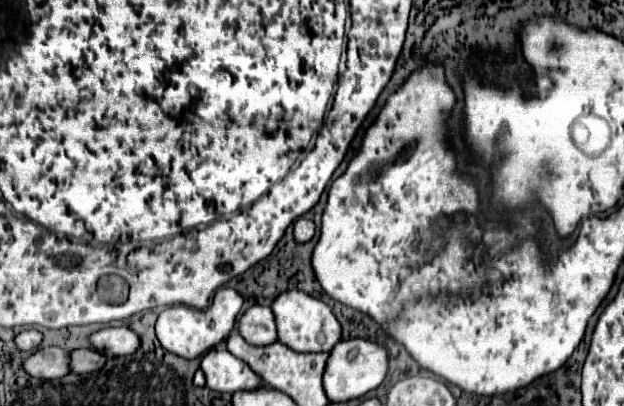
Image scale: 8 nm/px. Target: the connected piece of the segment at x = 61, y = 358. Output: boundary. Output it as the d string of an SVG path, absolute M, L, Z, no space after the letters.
M43 347L35 351L25 363L23 369L37 379L59 379L71 373L69 351L61 347Z

